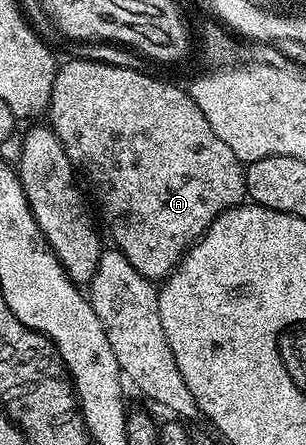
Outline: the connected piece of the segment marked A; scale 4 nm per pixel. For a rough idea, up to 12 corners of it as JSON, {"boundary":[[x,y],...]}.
{"boundary":[[85,59],[48,124],[155,283],[247,200],[170,81]]}

